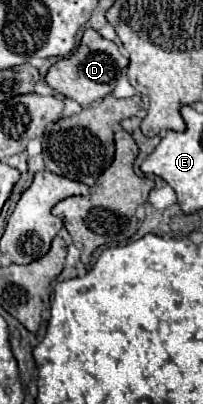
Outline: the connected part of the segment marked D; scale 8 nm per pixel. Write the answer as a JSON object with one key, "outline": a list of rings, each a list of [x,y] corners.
{"outline":[[[86,29],[80,41],[80,47],[70,57],[60,59],[50,67],[46,75],[46,83],[58,93],[62,93],[64,97],[70,97],[86,107],[96,99],[102,99],[112,93],[112,89],[116,87],[116,77],[120,77],[120,71],[124,71],[128,63],[130,63],[128,57],[120,53],[120,47],[114,41],[104,39],[94,29]]]}

